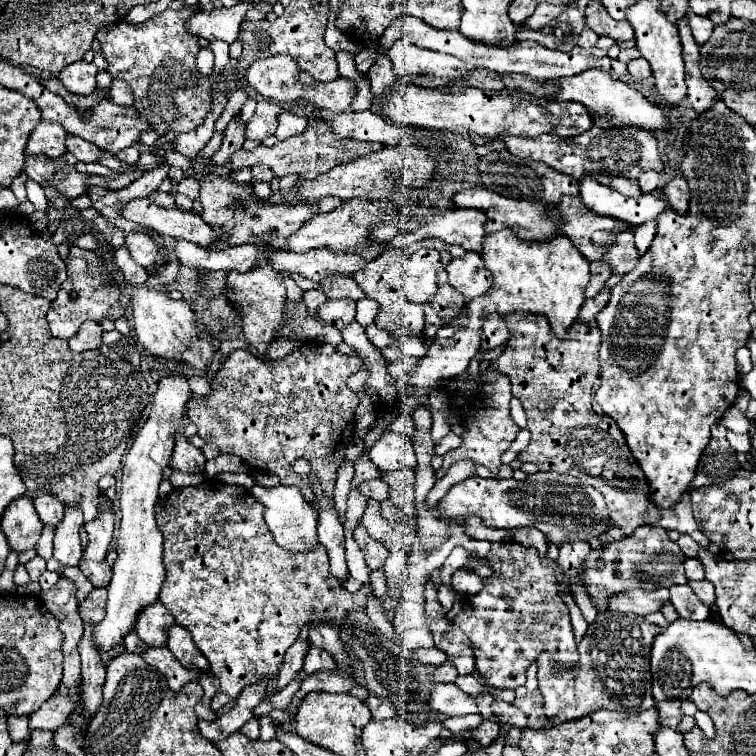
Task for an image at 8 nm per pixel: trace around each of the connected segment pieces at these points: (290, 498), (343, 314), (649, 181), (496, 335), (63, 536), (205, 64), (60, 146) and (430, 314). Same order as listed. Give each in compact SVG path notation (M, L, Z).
M283 484L275 488L253 486L251 494L255 496L255 500L265 504L265 522L279 546L287 550L307 552L319 542L317 540L317 510L309 502L305 502L297 486L283 486Z
M339 298L339 300L325 300L319 308L319 318L325 322L333 324L335 328L341 328L347 322L355 320L355 302L349 298Z
M651 170L651 172L643 172L637 182L639 182L639 186L641 186L643 192L653 192L653 190L657 190L659 178L661 178L661 174L655 172L655 170Z
M491 314L483 322L483 342L481 342L481 350L493 350L495 346L505 344L507 338L509 338L509 330L507 330L507 324L505 324L505 316Z
M65 510L65 518L59 524L59 530L55 532L53 542L53 558L63 566L77 566L83 548L79 542L79 528L83 526L83 514L79 510Z
M207 46L207 48L201 48L199 54L197 54L197 68L199 68L199 72L211 74L211 70L213 70L213 60L215 60L215 56L213 56L211 48L209 48L209 46Z
M41 120L31 132L25 154L45 154L49 158L61 156L67 150L65 138L67 138L67 130L59 122Z
M431 306L425 308L425 332L427 332L429 336L433 336L441 326L451 324L451 322L453 322L453 320L441 320L441 318L435 314L435 310L433 310Z

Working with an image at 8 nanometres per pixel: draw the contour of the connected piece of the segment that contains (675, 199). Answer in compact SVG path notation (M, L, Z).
M675 176L675 178L663 188L663 192L665 192L669 204L671 204L675 210L679 210L679 212L687 210L689 188L687 188L687 180L685 180L683 176Z

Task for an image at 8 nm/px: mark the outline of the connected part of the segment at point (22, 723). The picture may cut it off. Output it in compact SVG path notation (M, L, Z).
M7 716L7 722L9 722L9 734L11 734L11 740L15 744L21 744L21 742L27 742L29 740L29 718L13 718L13 716Z

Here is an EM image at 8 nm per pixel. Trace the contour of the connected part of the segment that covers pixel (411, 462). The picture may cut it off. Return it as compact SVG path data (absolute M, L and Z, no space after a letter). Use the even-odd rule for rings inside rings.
M385 430L381 438L371 446L369 458L379 470L401 470L417 466L411 438L405 438L391 430Z

